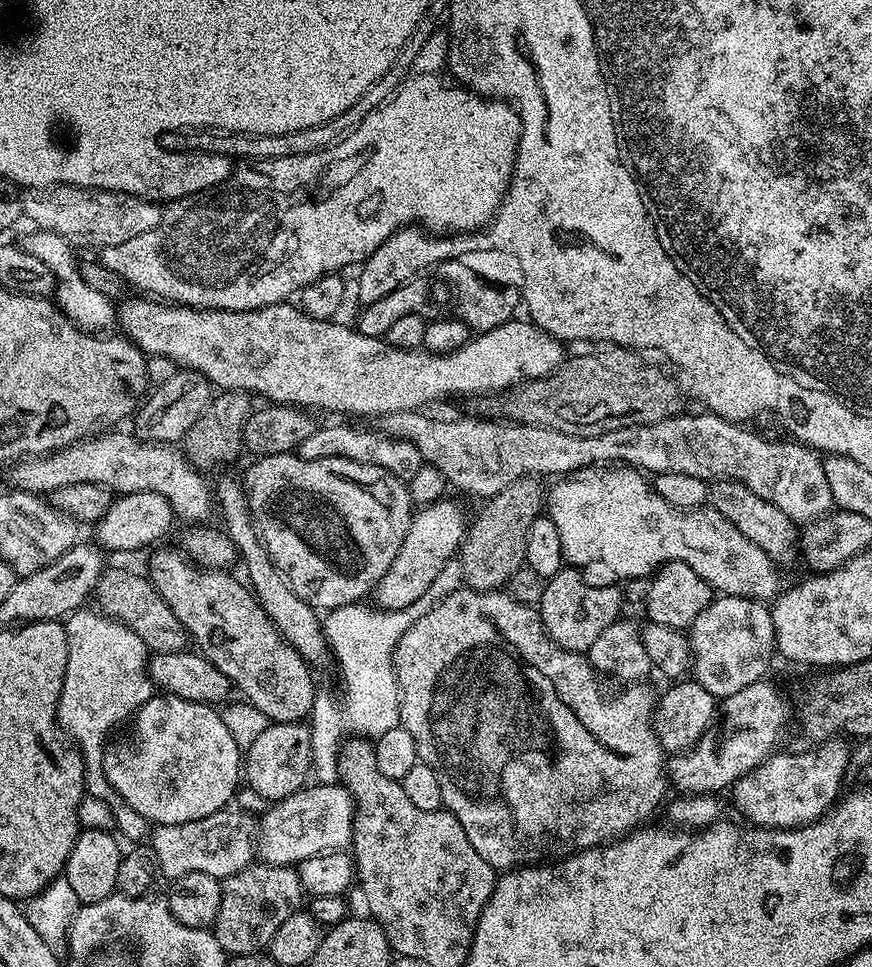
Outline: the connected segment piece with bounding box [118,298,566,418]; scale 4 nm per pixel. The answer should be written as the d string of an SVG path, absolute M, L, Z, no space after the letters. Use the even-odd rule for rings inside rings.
M140 298L144 300L125 299L118 308L118 324L124 328L123 335L127 336L132 343L139 346L140 351L151 356L161 356L173 360L181 369L197 372L208 379L208 383L220 390L230 392L246 392L253 397L265 396L265 401L273 404L290 404L299 406L305 410L312 408L326 408L328 410L345 411L348 414L360 414L362 416L373 416L379 418L391 412L415 412L427 409L427 404L432 404L435 400L444 400L447 396L456 394L475 394L481 392L500 392L509 388L516 387L517 384L525 383L529 380L537 380L543 376L548 376L555 372L566 359L564 353L565 345L557 340L548 332L544 332L537 324L529 322L527 319L513 318L506 321L502 326L483 334L473 335L462 345L461 348L451 353L451 355L434 355L432 352L425 352L418 348L394 348L387 340L378 336L364 336L355 327L347 328L336 320L319 320L310 318L301 310L299 306L292 302L282 304L271 304L265 308L251 308L245 312L225 312L219 308L190 308L181 306L176 302L161 302L156 298Z

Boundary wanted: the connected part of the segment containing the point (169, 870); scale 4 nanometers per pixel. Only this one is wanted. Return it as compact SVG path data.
M227 806L218 809L214 814L210 814L201 820L186 822L185 824L158 824L151 830L152 841L150 847L156 853L158 872L161 877L169 876L169 881L175 882L180 876L185 876L191 872L198 874L210 874L217 878L233 876L253 863L256 852L256 842L254 839L254 820L251 820L244 812L239 812L235 806Z

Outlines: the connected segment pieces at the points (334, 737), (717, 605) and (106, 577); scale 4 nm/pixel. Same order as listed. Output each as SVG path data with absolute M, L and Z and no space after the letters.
M453 562L447 564L441 570L438 578L434 578L434 586L430 586L430 590L426 590L426 594L422 594L422 598L418 598L418 602L414 602L402 610L385 610L379 606L363 608L365 605L357 602L346 606L338 606L337 608L329 608L323 613L324 637L328 639L328 647L334 660L336 656L336 664L340 667L340 680L344 683L345 708L340 708L339 702L334 697L324 696L324 694L317 695L316 701L312 704L310 713L310 727L312 729L310 734L310 754L312 755L311 775L314 777L315 783L337 783L336 761L338 759L338 745L345 739L344 727L347 726L348 720L354 727L360 728L359 735L364 738L381 736L385 728L401 727L400 687L396 681L396 667L392 661L392 656L396 652L396 643L400 641L402 634L406 634L406 630L410 630L410 626L414 626L414 622L418 622L418 618L422 618L422 614L426 614L442 598L446 598L451 592L456 591L457 588L461 587L461 584L462 571L460 565Z
M717 595L694 618L686 637L691 652L691 675L711 696L738 694L746 686L765 679L768 663L776 652L774 622L767 603L745 596Z
M105 567L99 582L96 584L94 600L97 600L99 611L105 616L111 616L114 620L120 620L153 653L157 652L182 652L189 647L190 637L188 631L174 618L174 610L166 606L162 594L152 585L147 575L136 572L127 572L124 568Z

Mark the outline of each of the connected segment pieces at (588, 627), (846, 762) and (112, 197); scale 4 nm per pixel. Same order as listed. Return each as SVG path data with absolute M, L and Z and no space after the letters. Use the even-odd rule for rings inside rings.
M565 566L560 569L558 574L547 577L538 611L540 621L544 623L546 634L553 642L571 652L584 654L587 653L590 646L594 646L598 634L602 634L602 630L606 630L606 626L610 626L615 620L621 619L620 606L622 607L622 592L619 587L599 588L598 586L590 586L584 580L583 571Z
M844 738L826 740L812 746L809 752L783 752L777 751L775 754L762 761L753 772L736 781L730 789L732 800L736 803L736 808L745 816L745 821L753 825L764 828L798 828L802 824L809 824L812 820L817 820L824 815L841 795L842 787L840 783L844 780L844 775L850 769L852 758L852 748L849 741Z
M51 184L30 188L22 196L22 212L33 220L37 229L52 231L68 240L77 249L99 250L110 246L122 246L146 230L154 230L162 215L159 203L152 203L130 192L111 192L97 188L79 188L69 184Z

